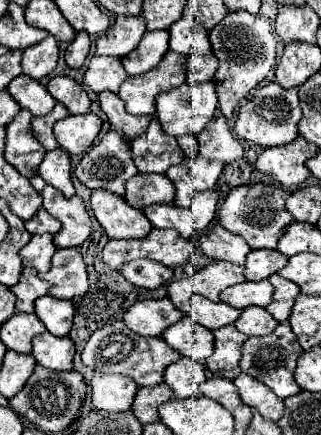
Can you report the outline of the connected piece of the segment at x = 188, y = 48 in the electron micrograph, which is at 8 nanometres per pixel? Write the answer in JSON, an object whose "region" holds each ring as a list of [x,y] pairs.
{"region":[[[183,16],[169,28],[169,34],[171,34],[169,46],[173,52],[185,54],[185,56],[211,52],[207,30],[203,26],[199,26],[199,22],[195,22],[195,18]]]}

